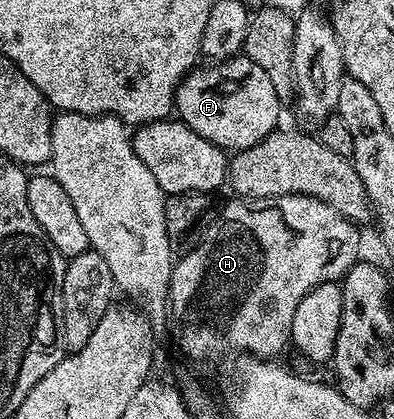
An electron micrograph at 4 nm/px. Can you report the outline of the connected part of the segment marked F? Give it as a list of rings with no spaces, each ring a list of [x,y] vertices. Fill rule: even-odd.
[[[237,55],[229,61],[202,65],[189,71],[176,89],[174,113],[190,131],[233,155],[254,147],[278,129],[282,102],[270,75],[258,63]]]

